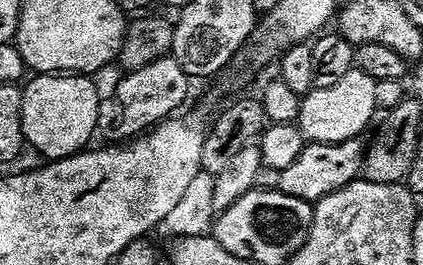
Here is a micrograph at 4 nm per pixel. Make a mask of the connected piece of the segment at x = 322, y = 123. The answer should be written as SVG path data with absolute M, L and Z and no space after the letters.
M352 69L341 83L333 83L333 87L312 89L302 98L299 107L297 122L304 138L308 142L320 145L321 143L345 143L362 138L367 128L372 128L371 120L377 116L377 99L375 93L376 81L368 73L360 69Z

